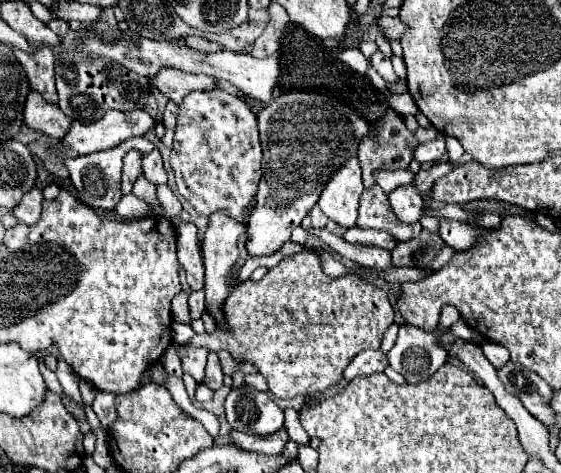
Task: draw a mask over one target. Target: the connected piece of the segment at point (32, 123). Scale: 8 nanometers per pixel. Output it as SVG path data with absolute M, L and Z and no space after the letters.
M30 91L24 105L24 123L40 133L46 133L52 139L62 139L68 131L72 119L60 111L58 105L48 103L40 93Z

